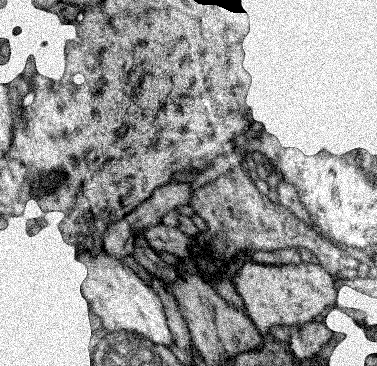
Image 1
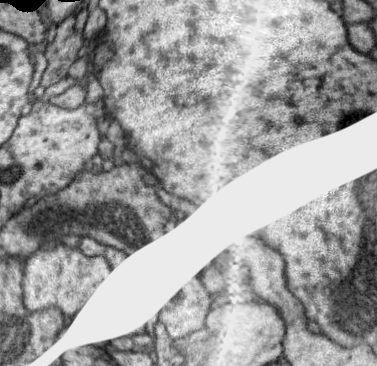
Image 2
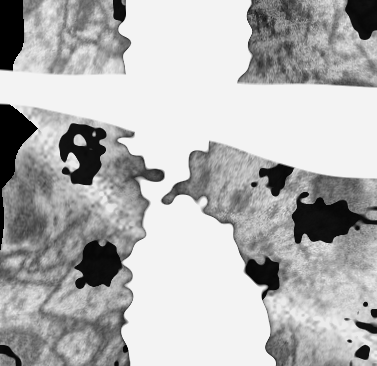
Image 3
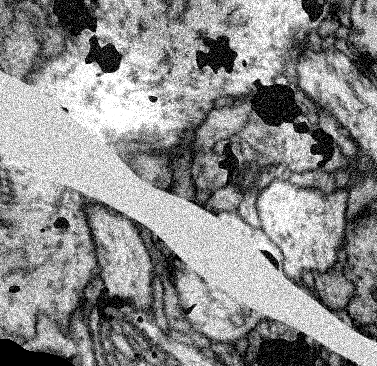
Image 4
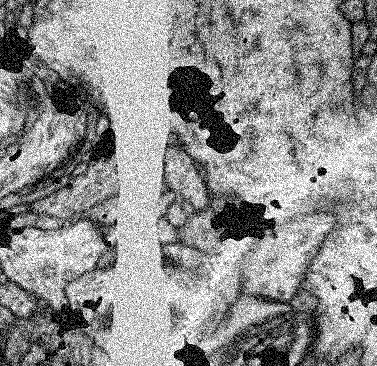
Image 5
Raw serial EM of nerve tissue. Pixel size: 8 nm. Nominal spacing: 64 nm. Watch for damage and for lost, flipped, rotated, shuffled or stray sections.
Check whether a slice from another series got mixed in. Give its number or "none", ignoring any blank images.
none

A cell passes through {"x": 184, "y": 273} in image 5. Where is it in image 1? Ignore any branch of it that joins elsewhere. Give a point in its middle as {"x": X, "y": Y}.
{"x": 215, "y": 330}

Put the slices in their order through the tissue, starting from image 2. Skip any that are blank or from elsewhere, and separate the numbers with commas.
2, 3, 1, 4, 5

